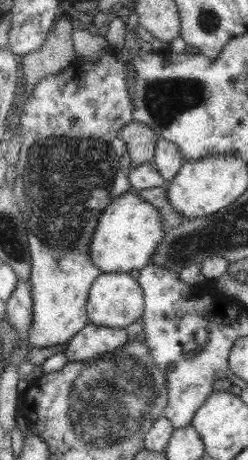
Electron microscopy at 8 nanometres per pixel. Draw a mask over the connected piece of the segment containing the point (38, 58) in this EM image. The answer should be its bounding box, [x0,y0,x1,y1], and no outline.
[21,17,75,95]

